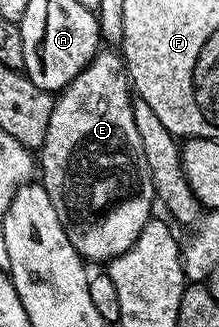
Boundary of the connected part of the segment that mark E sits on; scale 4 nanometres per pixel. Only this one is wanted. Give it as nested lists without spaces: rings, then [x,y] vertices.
[[[100,50],[92,58],[90,65],[80,74],[76,74],[76,78],[70,83],[70,87],[62,89],[54,101],[52,118],[48,118],[48,134],[40,149],[40,183],[46,189],[48,198],[52,198],[52,206],[56,206],[56,214],[64,226],[64,234],[68,234],[68,242],[72,242],[72,246],[86,262],[91,262],[90,260],[109,262],[115,260],[120,254],[124,254],[124,250],[128,250],[134,245],[136,238],[140,238],[140,230],[144,230],[146,223],[151,220],[153,212],[150,211],[153,210],[154,204],[156,208],[154,179],[148,170],[148,158],[144,158],[144,142],[140,142],[140,134],[136,130],[136,118],[132,114],[133,105],[132,85],[126,75],[126,61],[117,51]]]

